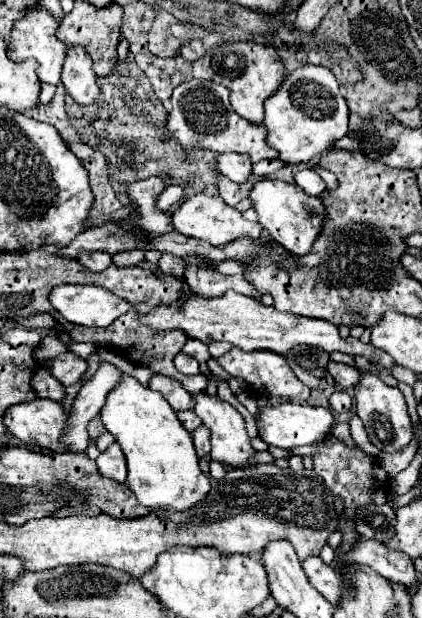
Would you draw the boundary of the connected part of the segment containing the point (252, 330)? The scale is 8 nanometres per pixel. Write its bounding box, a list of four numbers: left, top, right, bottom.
[139,290,395,370]

